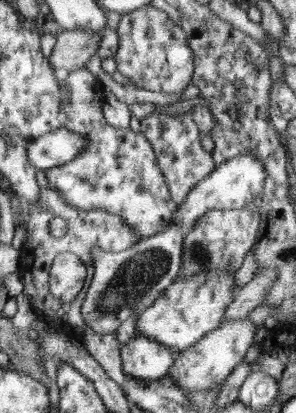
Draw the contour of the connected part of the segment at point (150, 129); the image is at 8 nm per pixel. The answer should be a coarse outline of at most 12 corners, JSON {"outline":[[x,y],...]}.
{"outline":[[153,111],[140,131],[172,199],[216,171],[193,113]]}

